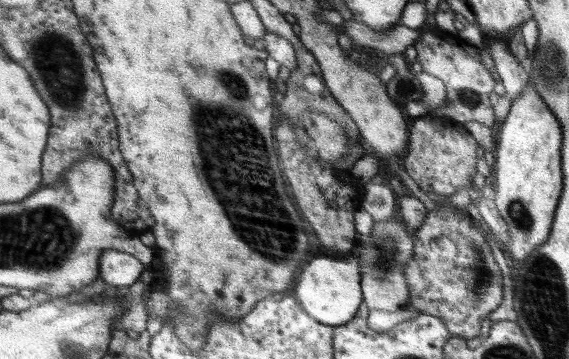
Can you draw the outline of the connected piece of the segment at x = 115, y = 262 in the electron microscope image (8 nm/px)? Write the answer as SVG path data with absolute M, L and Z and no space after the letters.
M116 249L106 250L101 262L98 263L98 273L102 280L102 286L122 287L132 285L142 273L142 263L137 258Z

